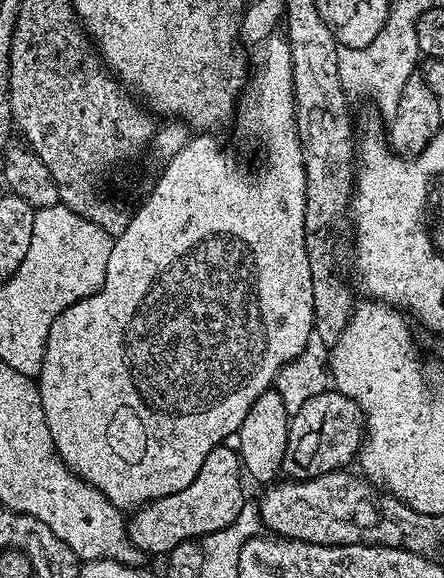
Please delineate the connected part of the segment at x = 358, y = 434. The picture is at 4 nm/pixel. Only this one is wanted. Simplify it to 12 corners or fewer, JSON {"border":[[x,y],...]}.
{"border":[[333,388],[289,419],[281,473],[347,469],[366,420]]}

